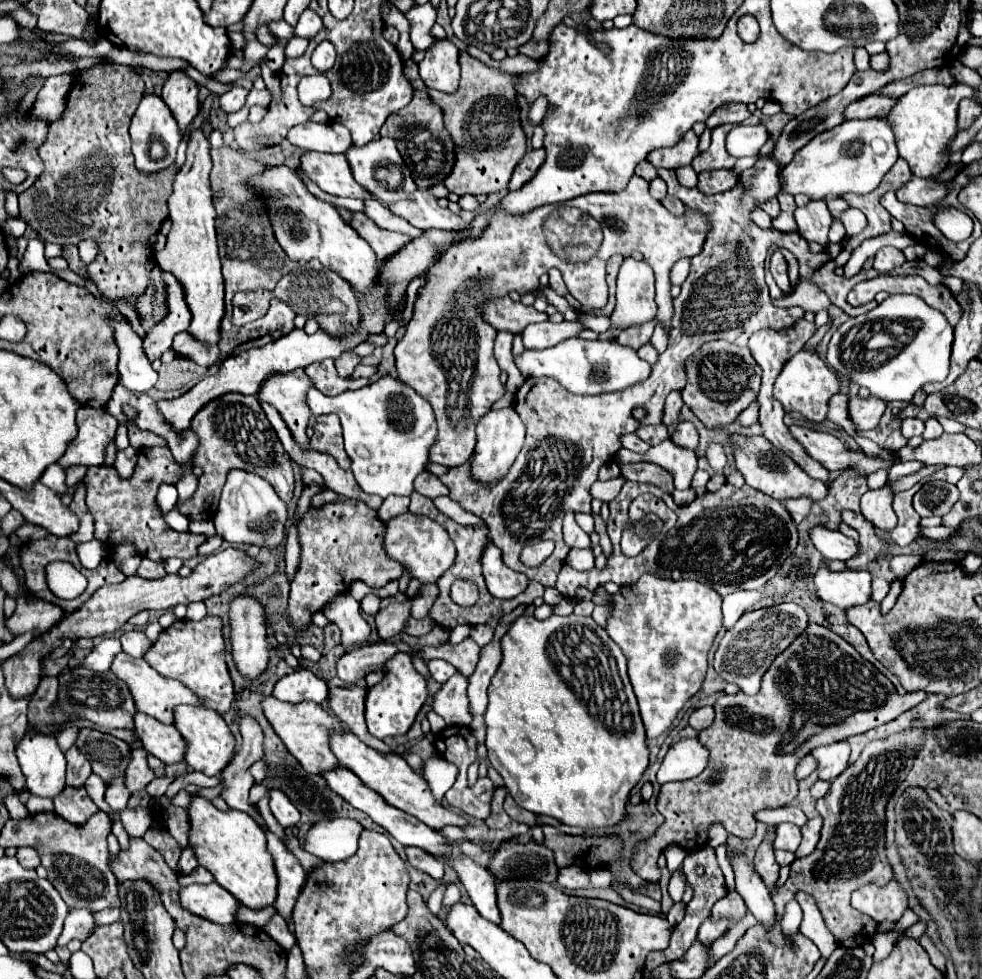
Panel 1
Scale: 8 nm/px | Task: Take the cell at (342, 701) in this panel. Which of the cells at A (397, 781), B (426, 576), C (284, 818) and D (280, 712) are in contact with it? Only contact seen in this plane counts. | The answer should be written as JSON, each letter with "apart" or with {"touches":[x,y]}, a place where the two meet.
{"A":{"touches":[369,745]},"B":"apart","C":"apart","D":{"touches":[338,718]}}

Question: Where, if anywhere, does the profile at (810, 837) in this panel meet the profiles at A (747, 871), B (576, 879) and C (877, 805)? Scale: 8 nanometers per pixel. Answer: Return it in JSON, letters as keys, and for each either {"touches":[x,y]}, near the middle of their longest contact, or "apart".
{"A":"apart","B":"apart","C":{"touches":[818,839]}}

